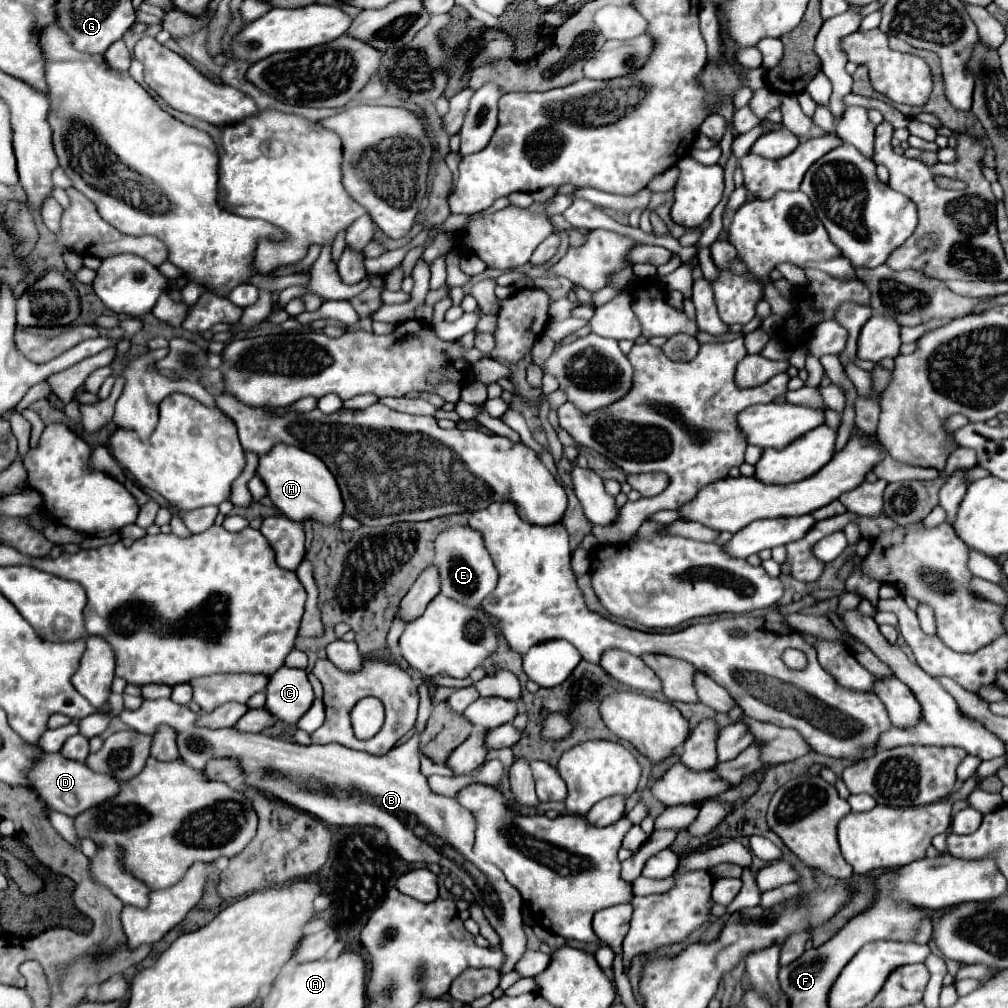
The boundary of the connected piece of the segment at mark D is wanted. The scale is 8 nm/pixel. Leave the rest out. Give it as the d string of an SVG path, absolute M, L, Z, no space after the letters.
M44 754L44 758L36 762L34 768L28 772L28 778L32 780L32 786L36 788L40 798L50 808L54 808L56 812L68 814L72 818L86 812L88 808L100 806L102 802L114 798L120 792L120 784L114 776L94 772L84 762L68 760L62 754Z

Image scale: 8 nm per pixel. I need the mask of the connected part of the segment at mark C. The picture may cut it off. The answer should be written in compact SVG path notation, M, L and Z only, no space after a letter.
M282 666L276 674L270 676L266 688L266 710L278 720L296 724L304 716L314 700L308 676L302 668Z

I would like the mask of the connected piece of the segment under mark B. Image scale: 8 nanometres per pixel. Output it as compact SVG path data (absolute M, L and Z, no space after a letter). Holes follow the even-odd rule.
M158 698L158 700L144 700L140 708L136 710L128 710L122 708L122 712L118 714L118 718L130 726L136 732L142 734L154 734L158 730L158 726L170 726L176 730L176 744L180 750L180 756L184 762L188 762L194 768L204 768L206 762L210 758L218 758L218 756L234 756L240 760L244 772L246 772L246 786L252 786L268 796L274 796L298 810L310 812L314 816L318 816L320 820L328 822L328 824L336 824L336 826L378 826L388 834L388 844L390 848L406 862L426 862L426 864L438 864L442 868L448 868L450 872L454 872L462 884L474 894L474 902L484 910L486 920L490 922L490 926L496 930L496 934L500 936L500 950L504 954L504 964L500 968L502 974L512 972L516 962L524 956L526 948L526 934L522 928L522 898L518 896L518 890L514 886L508 884L508 880L504 880L502 872L498 872L498 868L494 868L494 864L476 858L476 854L472 852L474 846L474 816L470 816L470 812L466 812L466 808L462 808L454 798L446 798L446 796L438 796L430 790L426 778L420 774L420 760L418 760L418 732L404 744L392 748L388 754L384 756L374 756L368 752L356 752L350 750L346 746L340 744L326 744L326 746L302 746L298 742L288 742L282 738L272 738L266 734L248 734L248 732L238 732L236 728L202 728L196 726L200 714L192 712L186 706L174 704L168 698ZM414 824L422 824L428 830L426 838L420 838L414 834Z

